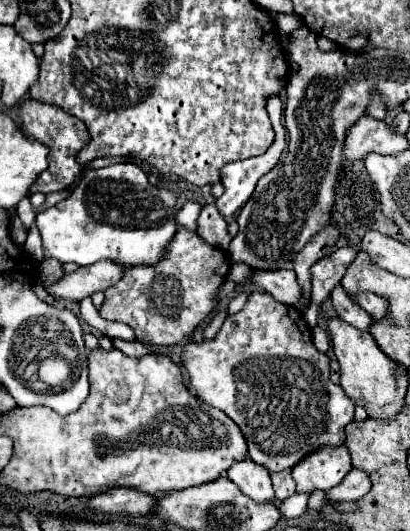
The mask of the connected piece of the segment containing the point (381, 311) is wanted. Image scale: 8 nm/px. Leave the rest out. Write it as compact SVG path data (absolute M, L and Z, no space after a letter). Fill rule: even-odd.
M359 293L359 297L355 297L355 303L375 319L381 319L387 313L387 301L373 293Z

